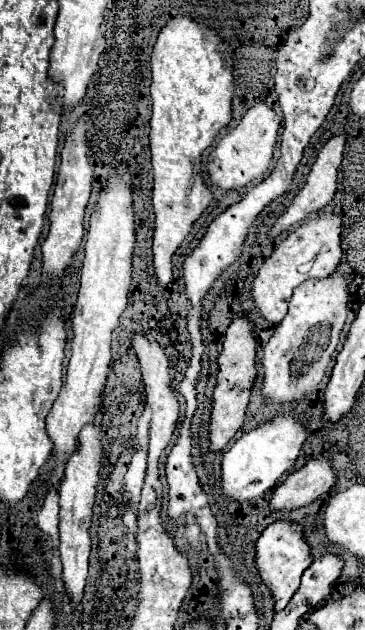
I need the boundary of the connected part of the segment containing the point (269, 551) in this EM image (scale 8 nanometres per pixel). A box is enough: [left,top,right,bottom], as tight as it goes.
[256,520,314,612]

